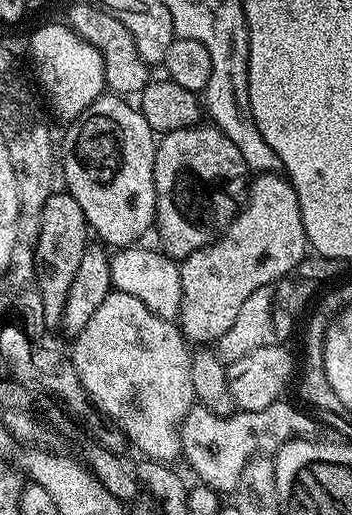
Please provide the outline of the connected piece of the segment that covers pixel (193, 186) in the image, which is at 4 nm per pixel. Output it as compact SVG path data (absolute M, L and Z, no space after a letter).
M199 123L180 131L161 134L160 140L154 147L154 186L156 187L156 211L154 212L154 219L156 222L156 234L158 233L159 239L162 240L162 245L160 244L161 252L165 253L168 257L181 259L192 255L196 251L200 251L205 245L211 245L230 226L230 222L234 220L240 208L240 198L248 189L248 170L244 163L244 158L240 156L240 150L234 146L232 139L228 139L228 135L224 135L224 131L217 129L213 123Z

